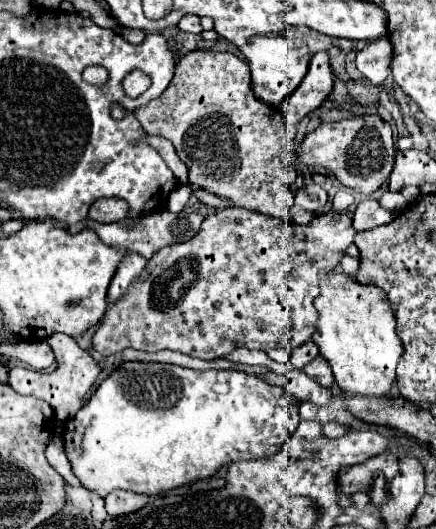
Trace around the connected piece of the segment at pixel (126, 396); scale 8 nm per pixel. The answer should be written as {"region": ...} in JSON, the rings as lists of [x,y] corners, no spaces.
{"region":[[[132,361],[132,363],[122,363],[108,379],[104,379],[100,383],[100,387],[94,391],[94,395],[84,403],[84,407],[64,423],[64,449],[66,455],[72,463],[72,471],[74,475],[80,479],[80,483],[90,489],[96,491],[100,497],[106,497],[112,489],[126,489],[126,491],[134,491],[134,493],[142,493],[142,495],[158,495],[164,491],[170,491],[174,487],[180,485],[188,485],[194,483],[198,479],[206,479],[212,477],[220,467],[236,463],[236,461],[250,461],[250,459],[266,459],[270,455],[276,455],[280,451],[280,447],[294,435],[296,427],[300,423],[300,415],[298,415],[298,403],[294,399],[286,397],[286,391],[282,387],[274,387],[268,385],[266,381],[254,377],[254,375],[246,375],[240,371],[194,371],[194,369],[184,369],[178,365],[164,365],[164,363],[140,363],[140,361]]]}

